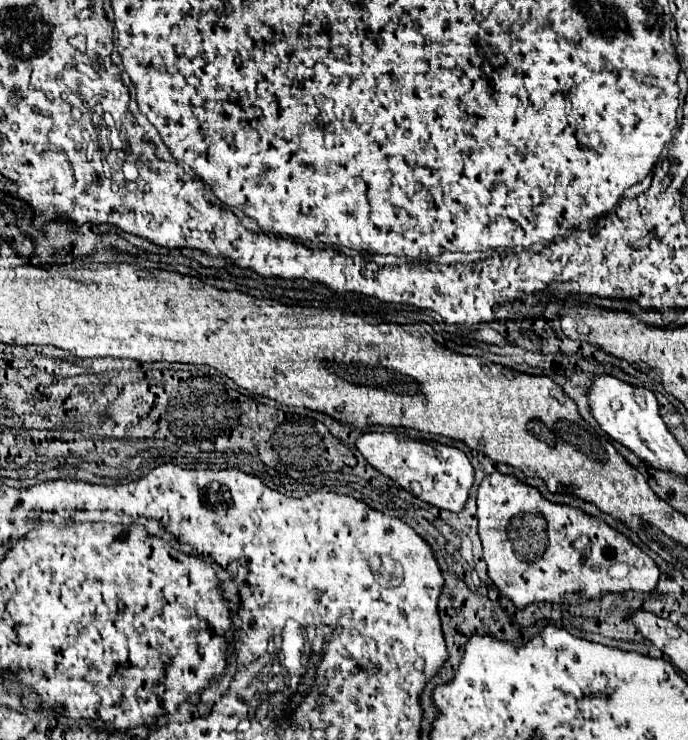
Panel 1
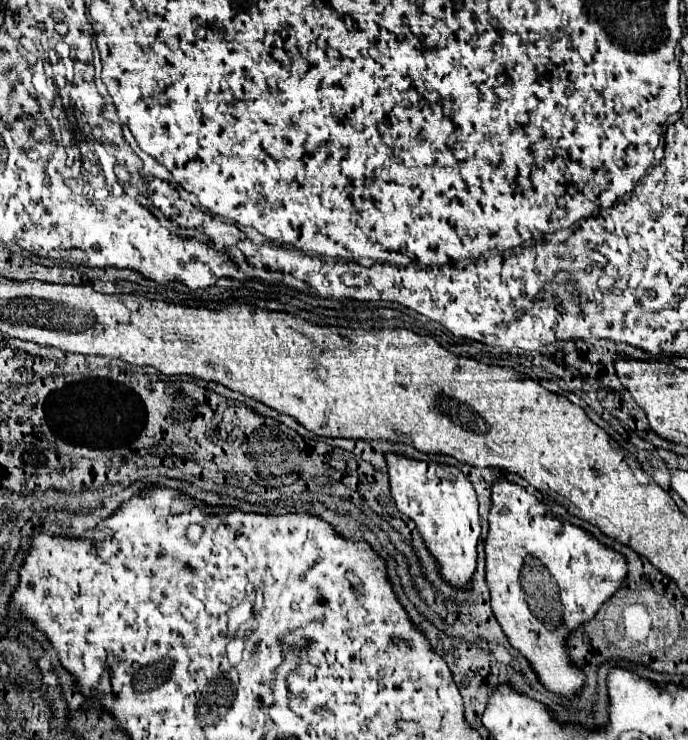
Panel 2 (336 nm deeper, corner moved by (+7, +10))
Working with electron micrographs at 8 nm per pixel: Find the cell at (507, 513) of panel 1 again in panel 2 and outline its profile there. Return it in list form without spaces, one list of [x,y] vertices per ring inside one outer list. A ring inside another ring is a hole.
[[[498,480],[492,486],[492,508],[488,516],[490,532],[486,538],[486,582],[492,594],[492,612],[512,648],[528,660],[538,682],[546,690],[560,696],[578,696],[586,684],[586,676],[572,662],[566,642],[582,624],[590,622],[600,604],[620,588],[628,572],[626,558],[600,544],[586,530],[560,522],[550,514],[532,518],[534,504],[538,504],[538,500],[518,484]]]

